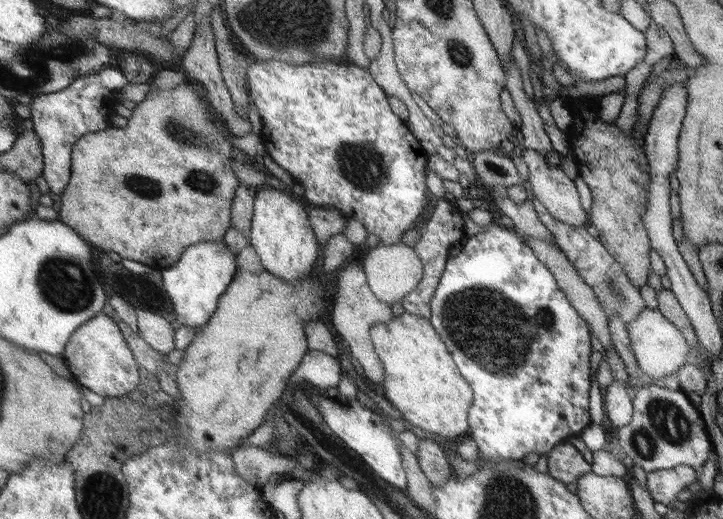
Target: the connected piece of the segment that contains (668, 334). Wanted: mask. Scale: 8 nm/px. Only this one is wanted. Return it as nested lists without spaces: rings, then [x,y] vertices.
[[[646,308],[635,321],[628,323],[627,330],[631,340],[632,350],[641,370],[653,380],[676,374],[680,367],[686,363],[689,352],[686,337],[658,310]]]

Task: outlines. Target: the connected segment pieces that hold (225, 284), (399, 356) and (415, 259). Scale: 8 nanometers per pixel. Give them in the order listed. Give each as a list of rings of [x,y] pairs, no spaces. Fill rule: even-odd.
[[[224,240],[201,242],[189,247],[174,267],[162,272],[164,290],[173,304],[173,312],[181,326],[202,327],[218,310],[219,301],[234,282],[237,259],[228,250]]]
[[[404,312],[388,323],[372,324],[371,339],[374,341],[375,351],[379,353],[379,358],[384,364],[386,376],[381,383],[384,386],[384,396],[408,422],[450,440],[468,432],[470,422],[468,408],[471,408],[474,402],[474,389],[470,388],[471,385],[459,372],[454,357],[448,352],[447,345],[432,327],[430,320]]]
[[[402,241],[396,245],[389,246],[380,243],[366,254],[363,268],[365,269],[372,292],[375,293],[380,301],[392,305],[397,302],[402,303],[406,295],[419,286],[425,272],[425,266],[419,254],[417,254],[413,247],[403,244]]]

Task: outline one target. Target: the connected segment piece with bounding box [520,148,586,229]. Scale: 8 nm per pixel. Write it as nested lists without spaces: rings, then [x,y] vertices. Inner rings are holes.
[[[525,148],[521,157],[528,165],[528,178],[532,194],[556,220],[575,226],[586,226],[586,212],[580,204],[574,182],[560,170],[548,166],[546,158],[536,149]]]

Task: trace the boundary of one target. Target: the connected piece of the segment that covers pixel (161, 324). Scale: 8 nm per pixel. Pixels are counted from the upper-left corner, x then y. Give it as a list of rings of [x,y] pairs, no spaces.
[[[141,309],[135,310],[135,316],[139,334],[156,352],[167,355],[175,349],[176,327],[170,321]]]

